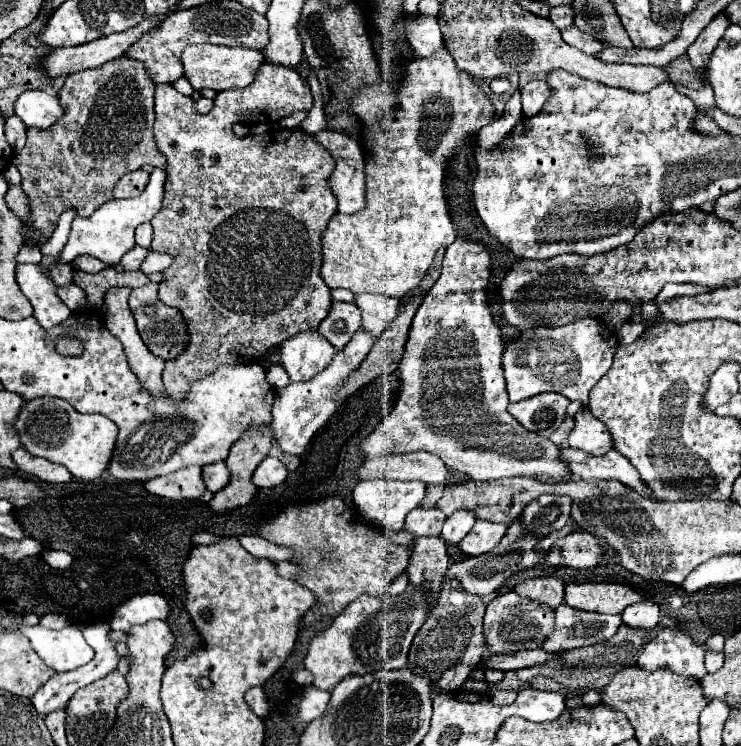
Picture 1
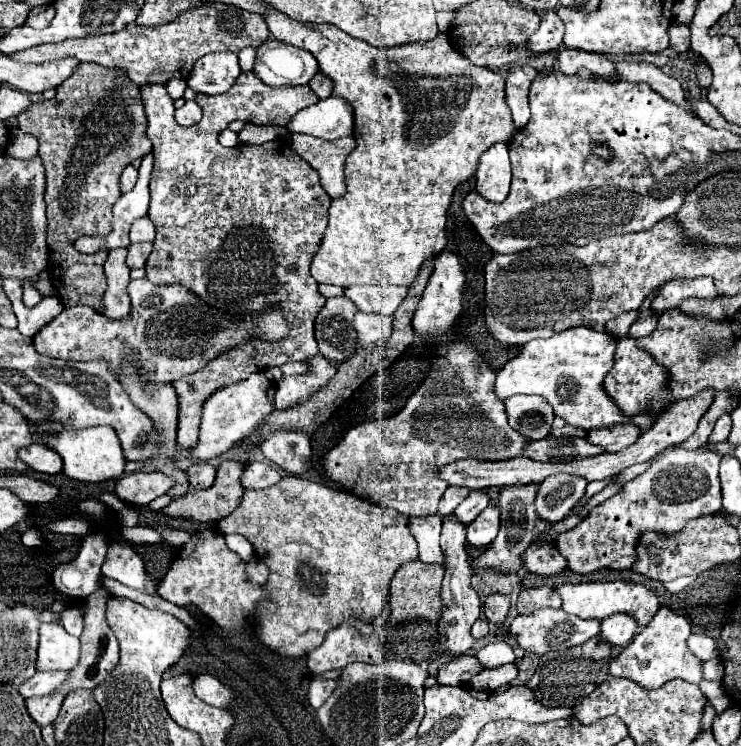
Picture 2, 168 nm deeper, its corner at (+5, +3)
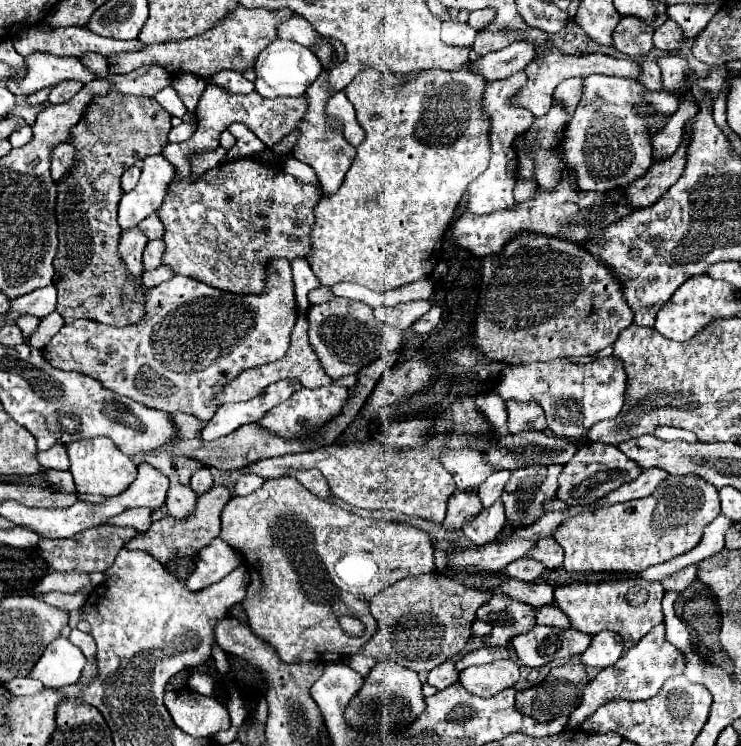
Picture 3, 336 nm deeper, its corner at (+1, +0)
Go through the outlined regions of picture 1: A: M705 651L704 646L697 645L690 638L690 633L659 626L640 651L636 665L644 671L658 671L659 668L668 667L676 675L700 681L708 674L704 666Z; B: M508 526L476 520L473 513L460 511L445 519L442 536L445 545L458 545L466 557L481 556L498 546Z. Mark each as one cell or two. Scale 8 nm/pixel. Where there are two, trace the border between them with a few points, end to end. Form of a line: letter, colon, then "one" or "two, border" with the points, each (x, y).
A: one
B: two, border (476, 520), (458, 542), (458, 545)

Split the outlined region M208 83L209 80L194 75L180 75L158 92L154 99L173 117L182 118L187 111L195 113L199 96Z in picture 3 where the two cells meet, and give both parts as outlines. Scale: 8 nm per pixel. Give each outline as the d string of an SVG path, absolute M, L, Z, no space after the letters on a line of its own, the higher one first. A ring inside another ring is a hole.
M187 74L178 76L178 79L173 79L171 85L177 89L178 94L180 94L184 104L187 106L187 111L194 114L199 96L204 92L208 83L209 80L207 79Z
M167 85L157 93L157 96L154 96L154 99L173 117L182 118L187 113L187 106L173 85Z

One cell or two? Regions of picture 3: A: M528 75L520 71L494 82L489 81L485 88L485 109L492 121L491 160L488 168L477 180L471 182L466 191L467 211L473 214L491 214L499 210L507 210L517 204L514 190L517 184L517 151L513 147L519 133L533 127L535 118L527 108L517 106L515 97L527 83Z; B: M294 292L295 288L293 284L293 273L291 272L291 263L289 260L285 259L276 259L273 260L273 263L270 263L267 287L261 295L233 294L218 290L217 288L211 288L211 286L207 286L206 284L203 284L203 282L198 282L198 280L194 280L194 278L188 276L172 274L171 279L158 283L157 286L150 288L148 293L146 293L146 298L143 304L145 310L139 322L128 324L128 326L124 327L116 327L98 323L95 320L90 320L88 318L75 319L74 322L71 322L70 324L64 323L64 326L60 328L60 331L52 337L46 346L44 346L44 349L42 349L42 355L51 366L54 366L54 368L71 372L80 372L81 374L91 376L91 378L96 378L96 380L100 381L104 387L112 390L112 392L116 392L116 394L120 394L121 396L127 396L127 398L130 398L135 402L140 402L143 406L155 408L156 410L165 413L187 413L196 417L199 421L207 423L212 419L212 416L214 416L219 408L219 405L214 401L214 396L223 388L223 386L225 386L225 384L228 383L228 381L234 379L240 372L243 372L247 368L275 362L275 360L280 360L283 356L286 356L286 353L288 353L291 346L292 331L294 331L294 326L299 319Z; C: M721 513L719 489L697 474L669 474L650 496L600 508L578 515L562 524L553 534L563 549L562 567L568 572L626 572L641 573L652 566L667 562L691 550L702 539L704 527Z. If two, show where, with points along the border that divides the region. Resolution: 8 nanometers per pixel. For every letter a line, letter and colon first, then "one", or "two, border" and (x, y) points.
A: one
B: one
C: one

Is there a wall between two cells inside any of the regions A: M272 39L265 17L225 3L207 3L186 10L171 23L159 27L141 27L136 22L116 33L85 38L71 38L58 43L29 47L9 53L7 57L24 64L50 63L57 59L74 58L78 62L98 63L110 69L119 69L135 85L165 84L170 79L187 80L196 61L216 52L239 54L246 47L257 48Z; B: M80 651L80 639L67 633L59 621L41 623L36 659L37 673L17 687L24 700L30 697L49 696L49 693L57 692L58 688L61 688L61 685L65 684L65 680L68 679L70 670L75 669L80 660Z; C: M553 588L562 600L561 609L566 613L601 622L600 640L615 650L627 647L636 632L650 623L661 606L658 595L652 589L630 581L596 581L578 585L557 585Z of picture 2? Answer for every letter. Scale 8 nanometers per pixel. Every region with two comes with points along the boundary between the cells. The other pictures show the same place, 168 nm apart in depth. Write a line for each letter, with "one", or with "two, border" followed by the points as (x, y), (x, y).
A: one
B: two, border (37, 672), (46, 670), (68, 672)
C: two, border (600, 621), (606, 616), (615, 613), (626, 613), (633, 618), (640, 628)

